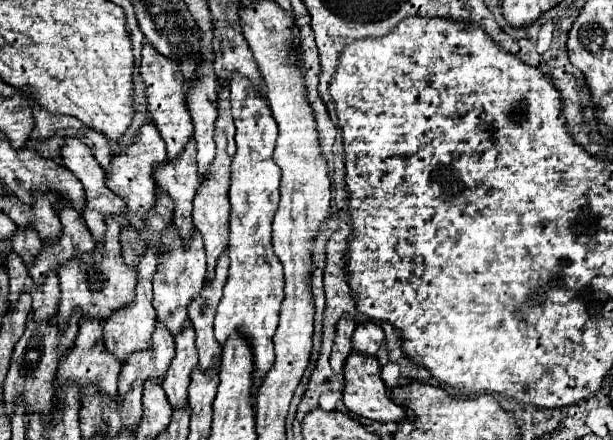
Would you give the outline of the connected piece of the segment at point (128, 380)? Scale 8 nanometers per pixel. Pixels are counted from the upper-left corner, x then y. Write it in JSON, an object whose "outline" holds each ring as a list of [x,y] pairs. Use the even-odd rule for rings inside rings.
{"outline":[[[155,324],[153,350],[147,350],[145,354],[133,354],[133,358],[129,358],[129,362],[125,362],[125,366],[121,368],[117,398],[123,400],[125,394],[133,388],[135,380],[161,382],[171,366],[173,356],[175,356],[173,338],[169,338],[169,334],[165,334],[165,330],[161,330],[161,326]]]}

